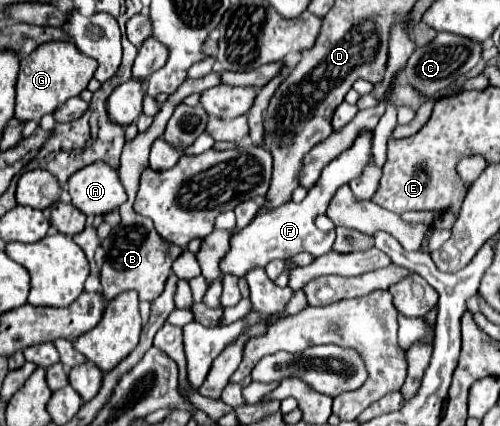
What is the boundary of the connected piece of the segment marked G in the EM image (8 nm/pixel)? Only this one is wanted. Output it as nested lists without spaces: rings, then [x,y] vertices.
[[[50,41],[42,43],[32,55],[20,61],[20,73],[16,81],[16,119],[18,121],[40,121],[42,115],[52,113],[66,99],[86,89],[88,81],[96,71],[96,61],[76,49],[72,41]]]

